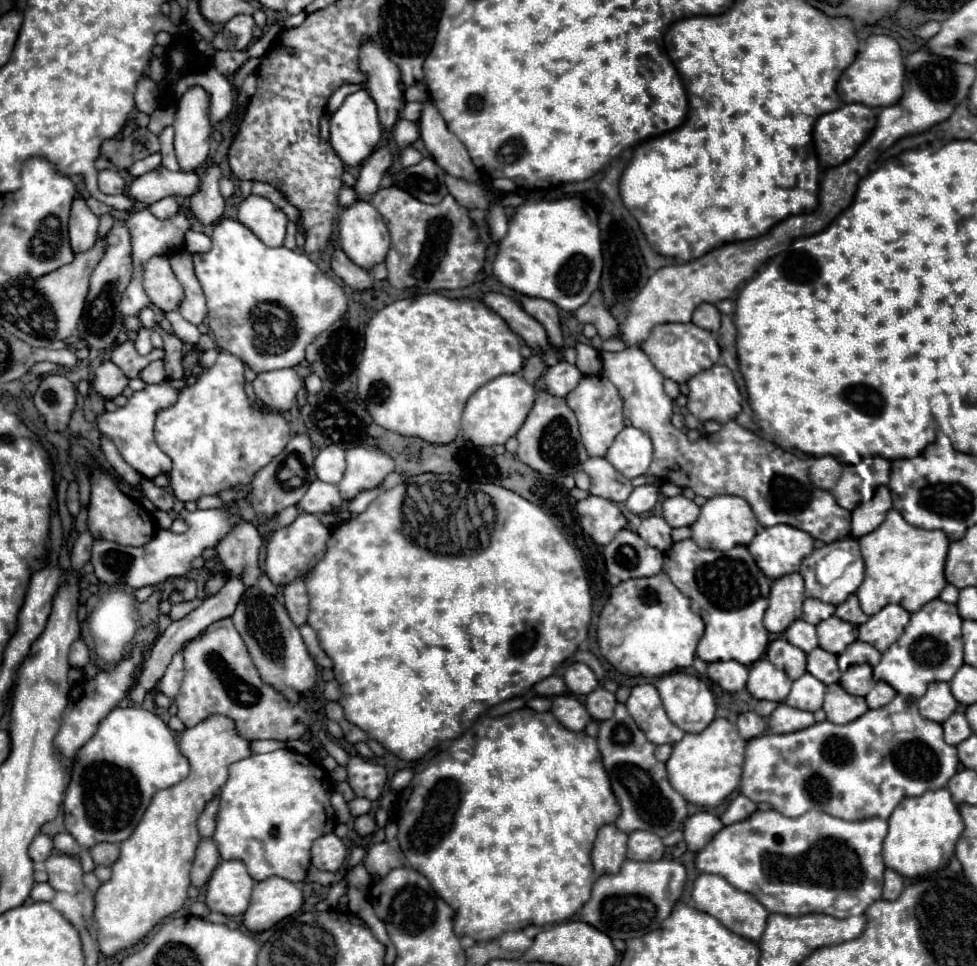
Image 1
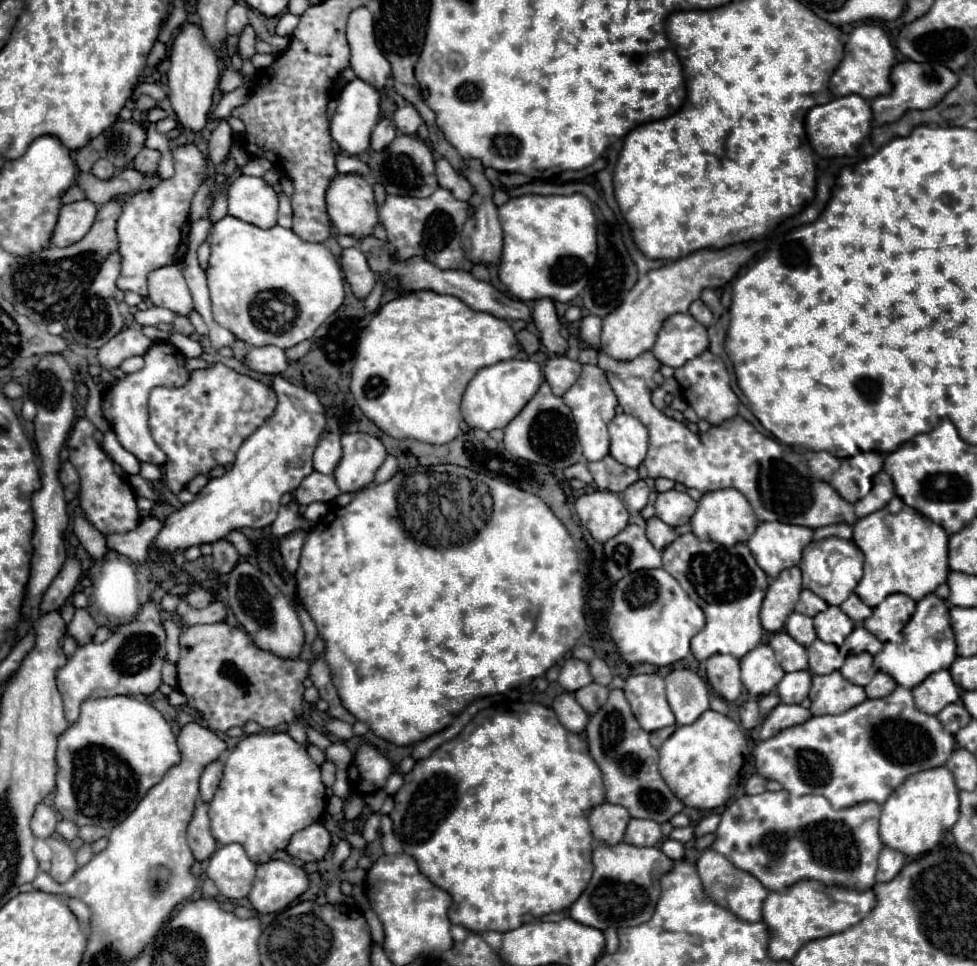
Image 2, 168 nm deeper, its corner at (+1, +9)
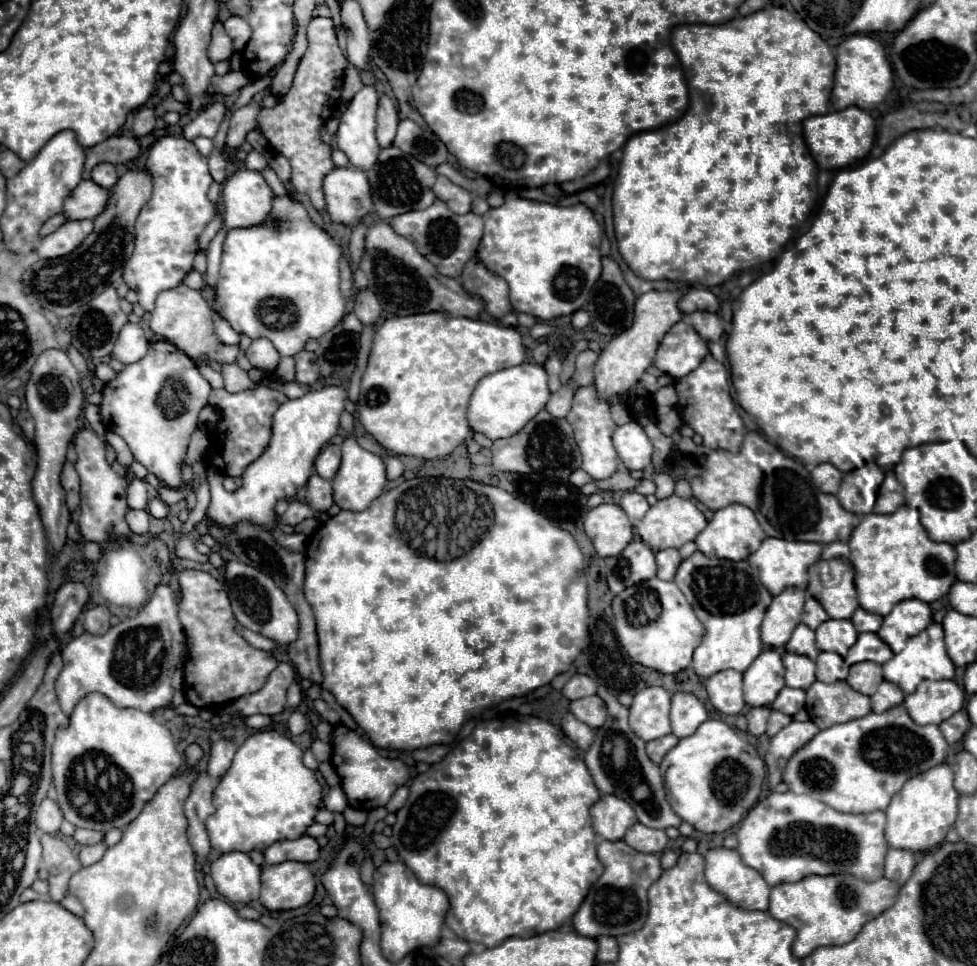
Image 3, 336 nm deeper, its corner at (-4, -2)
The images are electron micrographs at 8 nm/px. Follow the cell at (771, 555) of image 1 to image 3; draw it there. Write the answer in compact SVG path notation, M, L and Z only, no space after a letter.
M766 538L762 546L748 558L752 568L758 568L760 582L768 588L772 596L778 596L784 588L808 588L808 568L820 560L822 544L816 542L788 542L780 538Z

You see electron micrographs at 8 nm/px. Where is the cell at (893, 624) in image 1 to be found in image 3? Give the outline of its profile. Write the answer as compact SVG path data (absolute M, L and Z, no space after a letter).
M910 598L898 602L888 616L884 616L884 624L878 636L892 648L892 652L900 652L910 636L920 634L932 622L930 604Z

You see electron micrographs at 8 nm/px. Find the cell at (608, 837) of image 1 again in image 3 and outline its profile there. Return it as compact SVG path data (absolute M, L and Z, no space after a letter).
M614 794L600 796L590 808L590 816L594 832L602 840L622 840L624 832L638 822L632 806Z

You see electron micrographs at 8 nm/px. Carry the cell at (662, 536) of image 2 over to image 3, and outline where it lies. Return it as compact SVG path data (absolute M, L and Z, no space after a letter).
M666 548L656 552L656 564L658 564L658 578L662 580L674 580L674 574L680 566L682 558L678 554L678 550L674 548Z

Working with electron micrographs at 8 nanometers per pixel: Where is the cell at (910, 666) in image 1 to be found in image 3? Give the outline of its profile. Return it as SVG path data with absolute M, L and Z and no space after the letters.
M930 624L924 632L908 638L906 648L896 654L892 660L888 660L888 664L882 666L884 668L884 678L888 682L894 682L896 686L902 688L904 694L914 692L916 684L920 684L922 680L948 680L954 678L954 664L946 654L944 648L944 630L940 624Z

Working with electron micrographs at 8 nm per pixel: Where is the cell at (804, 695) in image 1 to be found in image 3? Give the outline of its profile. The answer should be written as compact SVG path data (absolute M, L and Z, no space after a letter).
M782 688L776 696L776 700L772 702L772 708L778 712L784 712L788 716L794 716L796 712L800 712L804 708L804 690L796 690L796 688Z

